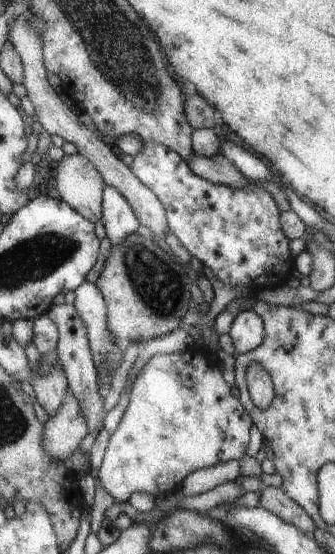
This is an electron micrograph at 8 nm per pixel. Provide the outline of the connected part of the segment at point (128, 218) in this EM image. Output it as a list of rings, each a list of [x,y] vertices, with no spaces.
[[[110,186],[104,193],[103,223],[111,248],[125,241],[131,233],[136,233],[140,228],[140,219],[129,205],[127,199],[115,187]]]

